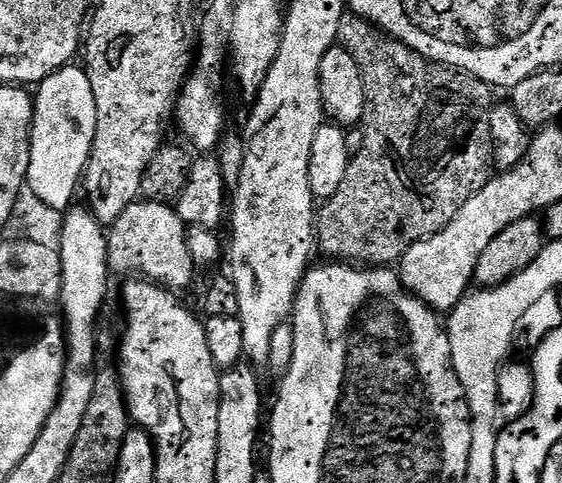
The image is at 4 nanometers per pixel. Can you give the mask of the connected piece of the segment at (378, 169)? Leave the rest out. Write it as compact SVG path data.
M346 17L341 20L336 46L347 49L347 53L351 53L351 57L355 59L355 65L359 65L363 77L365 108L359 124L361 148L358 151L356 148L352 152L347 165L347 173L343 173L343 182L339 184L335 197L324 200L316 212L315 247L318 252L322 251L326 255L326 260L340 261L345 265L368 265L369 267L393 265L405 256L407 249L411 249L411 245L415 245L421 239L429 239L435 233L442 231L455 217L455 213L459 213L459 209L463 209L463 205L467 205L467 201L471 201L471 197L475 197L475 193L479 193L479 189L483 189L483 185L489 183L493 167L493 138L489 124L491 106L489 94L491 91L474 75L467 75L454 68L435 63L432 59L424 59L422 55L412 51L405 44L387 37L384 31L359 17Z

